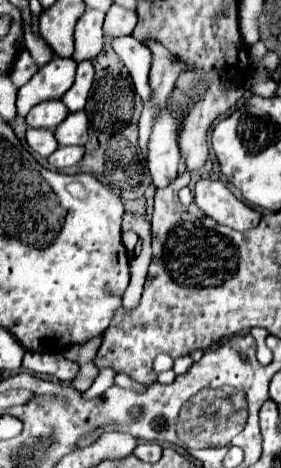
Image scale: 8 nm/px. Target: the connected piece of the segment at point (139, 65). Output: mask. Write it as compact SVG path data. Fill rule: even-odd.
M131 35L111 39L111 47L123 59L123 63L125 63L125 67L127 67L131 79L133 79L137 95L143 101L149 99L151 91L149 91L149 85L147 85L147 75L149 75L149 69L151 69L151 51L147 51L147 47Z

